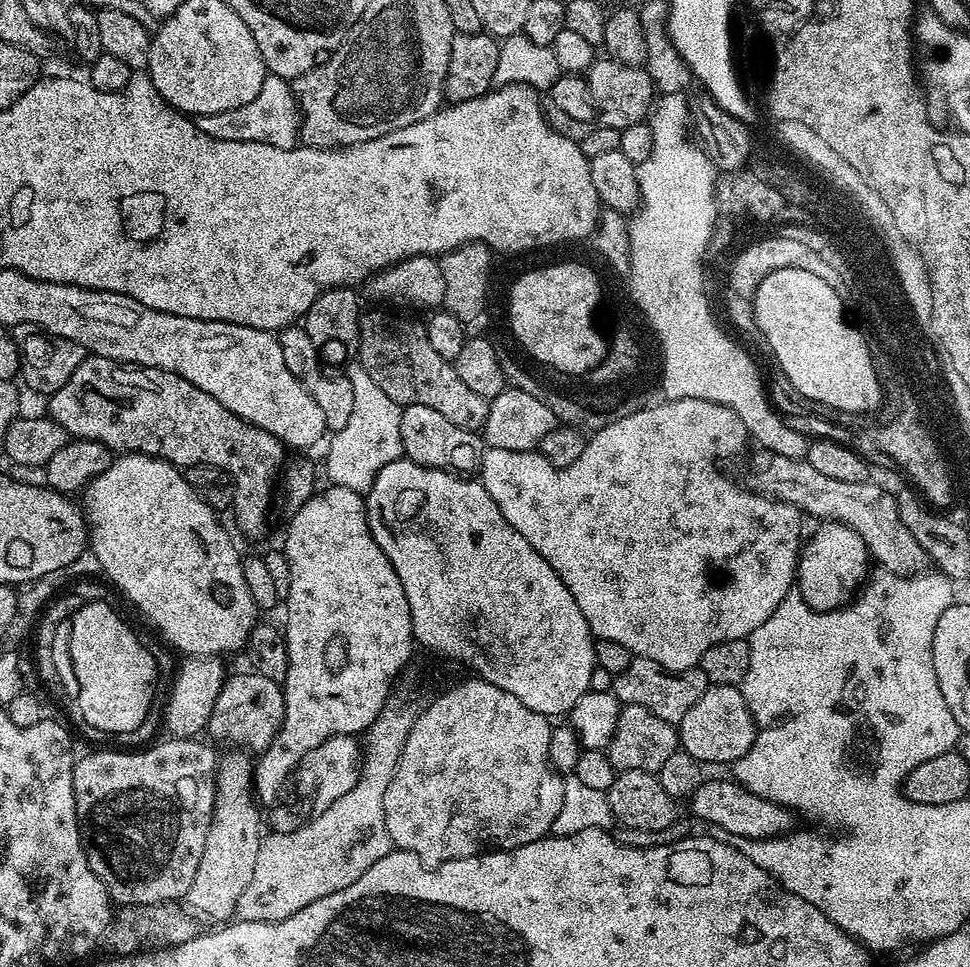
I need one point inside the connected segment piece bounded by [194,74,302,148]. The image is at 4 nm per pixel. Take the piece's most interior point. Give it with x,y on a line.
273,116

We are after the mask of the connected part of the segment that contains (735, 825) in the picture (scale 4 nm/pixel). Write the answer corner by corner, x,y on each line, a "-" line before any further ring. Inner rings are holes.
705,779
692,791
690,803
692,812
698,819
705,820
706,823
713,824
740,840
774,840
777,836
787,836
793,831
794,813
791,808
784,808
746,790
741,784
737,784
735,779
727,779

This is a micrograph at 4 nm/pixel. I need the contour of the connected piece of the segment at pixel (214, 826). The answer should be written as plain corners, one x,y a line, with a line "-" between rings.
244,754
232,755
236,756
221,755
218,760
216,805
210,830
206,834
206,850
202,850
202,862
198,862
194,882
190,882
186,897
187,907
197,917
220,920
216,922
228,922
236,916
242,890
246,890
250,877
254,875
254,862
258,858
258,846
262,839
260,816
256,813
258,804
254,799
253,761

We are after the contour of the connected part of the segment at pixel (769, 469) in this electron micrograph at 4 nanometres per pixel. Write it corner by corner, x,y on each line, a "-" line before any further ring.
761,447
755,451
747,453
749,461
740,478
748,491
794,505
803,513
818,517
818,520
837,520
850,525
867,546
869,557
875,563
877,561
877,565
885,572
894,573
895,576
913,576
929,567
928,555
901,520
894,492
888,492
874,480
866,483
836,481
819,473
803,457
783,456

